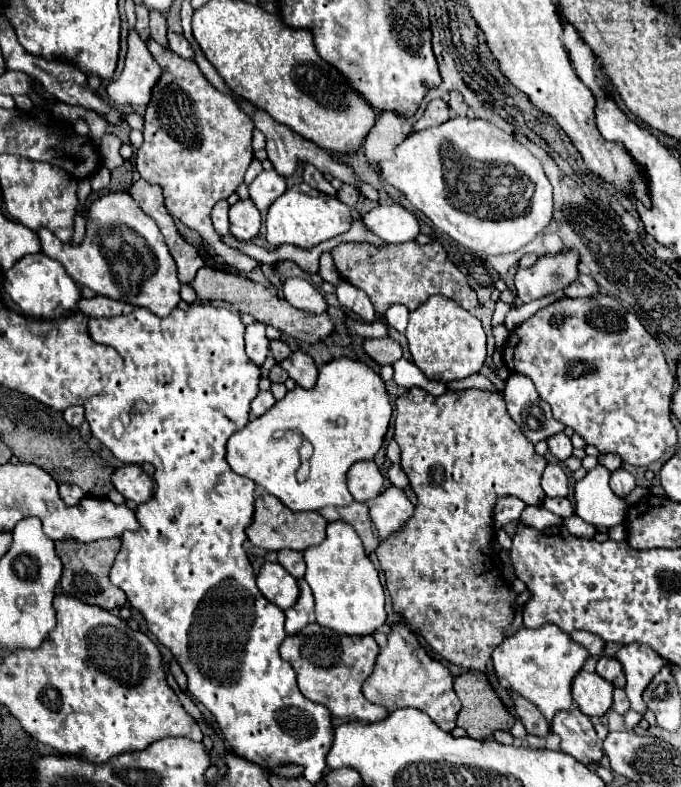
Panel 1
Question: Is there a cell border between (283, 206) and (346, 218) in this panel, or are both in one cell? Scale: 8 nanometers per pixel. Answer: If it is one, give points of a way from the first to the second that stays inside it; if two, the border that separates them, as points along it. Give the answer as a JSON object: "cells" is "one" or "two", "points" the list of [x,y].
{"cells":"one","points":[[283,207],[339,214]]}

